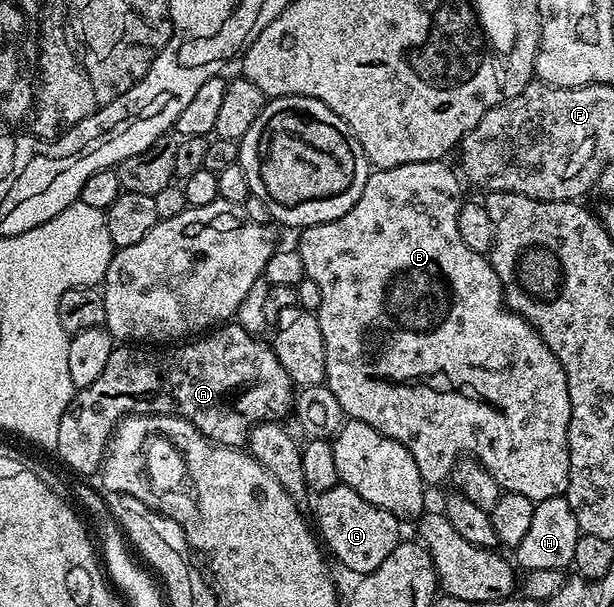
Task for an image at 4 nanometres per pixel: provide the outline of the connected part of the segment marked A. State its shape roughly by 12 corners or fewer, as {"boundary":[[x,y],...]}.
{"boundary":[[236,322],[180,346],[114,347],[59,422],[56,455],[100,469],[126,416],[172,414],[241,448],[295,404]]}

